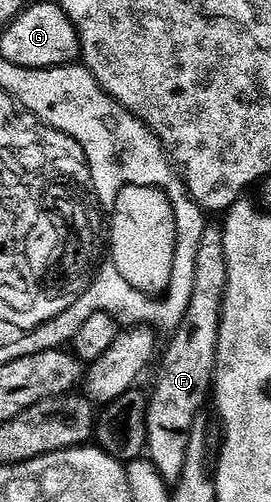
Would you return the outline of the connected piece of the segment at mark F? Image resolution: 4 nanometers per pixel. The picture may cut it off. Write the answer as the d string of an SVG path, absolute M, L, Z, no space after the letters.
M207 227L204 231L204 238L201 239L201 245L198 248L197 259L195 260L195 266L193 267L193 291L189 295L189 307L185 307L185 315L174 326L175 334L171 337L171 342L167 345L167 350L162 350L161 360L159 365L159 378L155 381L155 390L150 390L149 400L147 402L147 451L146 456L157 467L157 471L161 475L161 479L168 483L178 483L183 474L183 468L185 467L185 459L187 458L187 452L189 451L189 439L191 438L191 429L195 425L195 422L200 420L201 414L199 413L203 409L203 404L208 404L209 398L213 393L213 382L215 379L215 364L217 363L217 347L219 346L219 328L221 327L221 319L223 318L223 300L225 299L225 291L227 290L227 264L225 263L225 243L223 242L223 230L222 228Z

